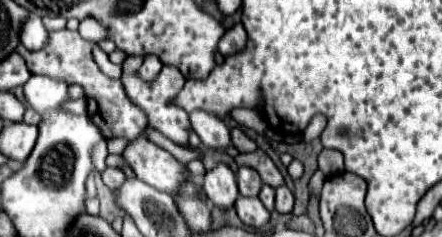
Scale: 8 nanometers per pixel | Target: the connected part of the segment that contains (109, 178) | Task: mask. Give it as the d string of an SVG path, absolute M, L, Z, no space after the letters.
M106 167L102 173L102 181L114 191L114 189L118 189L118 185L122 185L122 181L124 181L124 173L120 171L120 169L116 169L116 167Z

